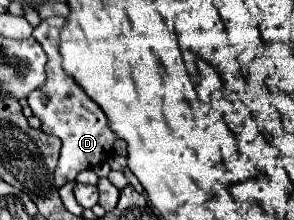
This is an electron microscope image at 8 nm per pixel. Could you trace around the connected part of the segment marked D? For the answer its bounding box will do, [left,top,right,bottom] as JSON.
[27,18,116,188]

